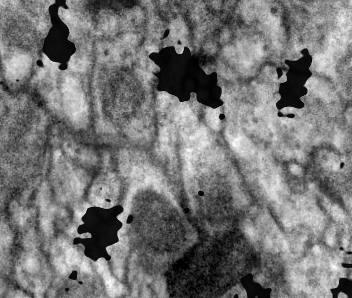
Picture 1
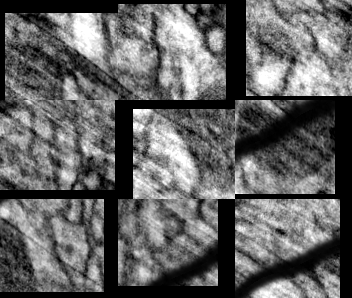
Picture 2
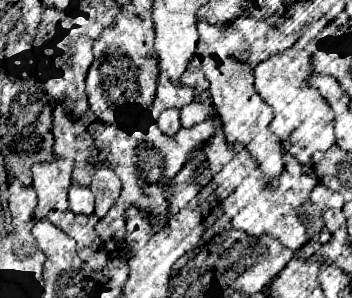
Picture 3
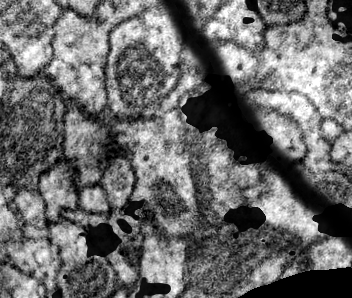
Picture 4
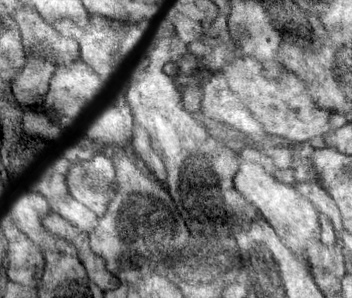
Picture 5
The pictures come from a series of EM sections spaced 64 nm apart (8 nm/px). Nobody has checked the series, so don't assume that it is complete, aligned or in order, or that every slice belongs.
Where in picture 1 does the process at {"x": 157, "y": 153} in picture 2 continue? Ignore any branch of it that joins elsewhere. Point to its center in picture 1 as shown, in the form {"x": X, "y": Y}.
{"x": 258, "y": 11}

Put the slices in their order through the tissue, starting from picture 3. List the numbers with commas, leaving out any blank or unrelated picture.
3, 4, 1, 2, 5

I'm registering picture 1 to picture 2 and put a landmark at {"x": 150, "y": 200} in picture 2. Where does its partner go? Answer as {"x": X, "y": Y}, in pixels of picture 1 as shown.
{"x": 42, "y": 197}

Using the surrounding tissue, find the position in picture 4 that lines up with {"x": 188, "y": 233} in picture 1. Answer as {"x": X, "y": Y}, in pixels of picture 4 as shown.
{"x": 203, "y": 222}

